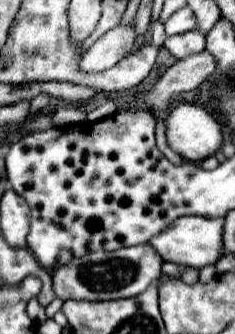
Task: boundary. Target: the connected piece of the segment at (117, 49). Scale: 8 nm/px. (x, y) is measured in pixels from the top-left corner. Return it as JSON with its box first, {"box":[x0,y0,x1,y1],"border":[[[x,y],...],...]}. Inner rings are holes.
{"box":[80,27,134,73],"border":[[[114,27],[112,31],[104,33],[80,59],[80,71],[84,73],[98,73],[114,67],[120,59],[124,59],[134,49],[134,29],[128,27]]]}

